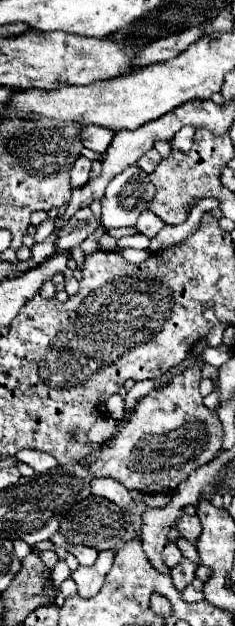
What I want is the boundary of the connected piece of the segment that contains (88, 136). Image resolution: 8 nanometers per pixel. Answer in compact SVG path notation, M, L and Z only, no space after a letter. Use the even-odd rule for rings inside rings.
M88 126L88 128L84 128L84 132L82 132L82 142L84 142L86 148L104 154L104 152L108 150L114 134L116 134L114 130L106 130L106 128L102 128L102 126Z

